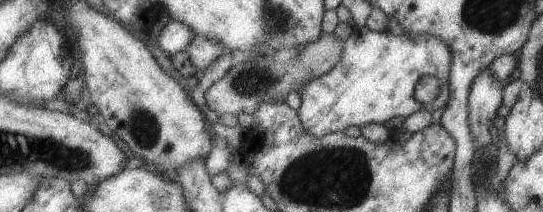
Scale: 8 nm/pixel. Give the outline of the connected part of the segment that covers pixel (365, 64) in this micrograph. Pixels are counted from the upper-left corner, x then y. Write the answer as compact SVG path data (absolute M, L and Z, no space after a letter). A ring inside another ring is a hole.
M366 27L353 28L342 45L339 61L323 75L309 80L297 93L300 106L296 110L302 128L314 136L343 132L346 127L360 128L368 123L382 124L391 117L407 117L416 111L430 111L444 107L449 99L448 71L451 52L446 44L427 34L405 34L395 36L389 31L374 32ZM421 76L431 76L438 81L440 90L432 102L422 104L414 96L414 87Z

